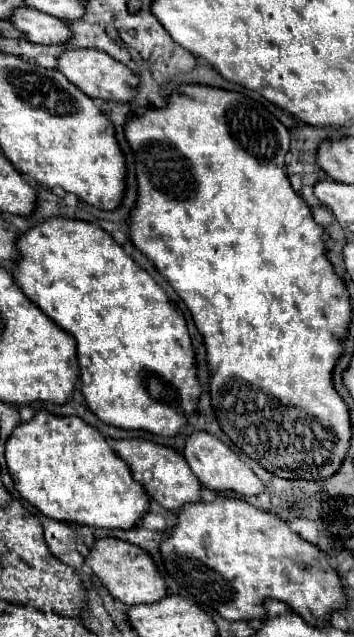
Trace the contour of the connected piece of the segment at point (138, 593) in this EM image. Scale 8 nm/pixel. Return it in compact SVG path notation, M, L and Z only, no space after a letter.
M98 539L90 555L86 557L86 565L100 577L102 585L112 593L114 599L122 601L124 605L140 605L140 603L156 603L168 595L168 587L164 577L160 575L156 563L148 555L148 551L140 549L138 545L132 545L122 539Z

